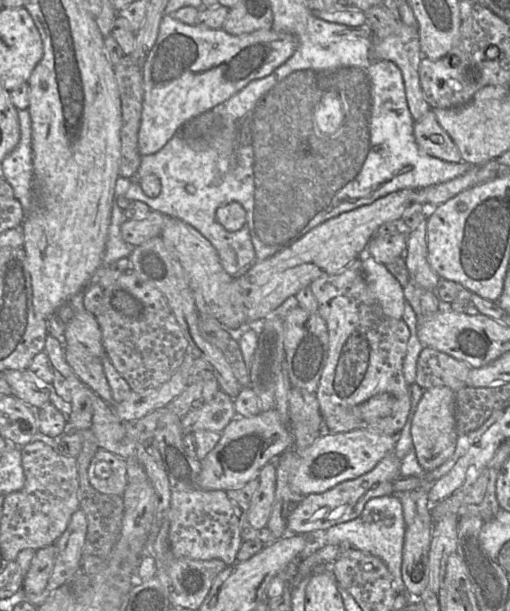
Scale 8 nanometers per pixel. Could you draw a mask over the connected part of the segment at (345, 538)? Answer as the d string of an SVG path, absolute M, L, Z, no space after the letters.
M395 496L377 497L369 500L365 504L361 515L354 520L334 525L325 531L321 530L313 531L308 534L299 534L305 535L306 537L306 546L299 556L301 560L306 559L327 544L341 546L343 549L356 548L361 551L368 552L376 557L379 557L386 564L388 571L392 576L393 588L399 595L404 595L406 589L401 576L401 565L403 560L405 533L406 525L401 501Z

